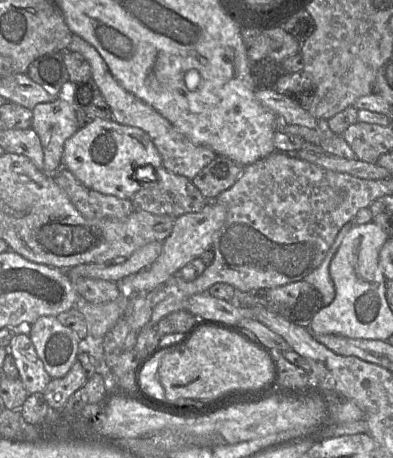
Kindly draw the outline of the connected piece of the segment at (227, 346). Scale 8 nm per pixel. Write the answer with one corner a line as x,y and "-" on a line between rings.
211,326
199,328
187,344
169,351
158,368
158,380
171,403
214,403
230,396
256,395
271,378
272,364
265,352
235,333

